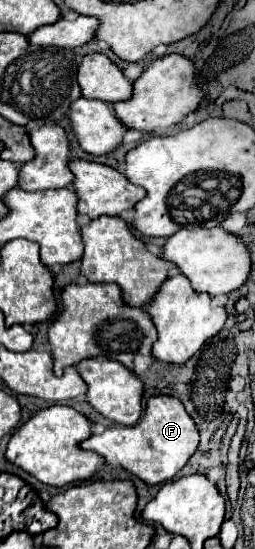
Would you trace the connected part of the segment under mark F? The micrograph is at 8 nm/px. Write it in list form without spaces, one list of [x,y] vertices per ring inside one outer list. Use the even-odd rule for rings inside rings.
[[[169,395],[151,397],[147,401],[147,409],[143,419],[133,427],[113,427],[119,431],[117,437],[111,431],[103,431],[101,435],[93,435],[81,443],[83,449],[95,451],[105,457],[107,465],[121,465],[123,469],[131,471],[139,479],[149,485],[165,483],[173,479],[173,475],[183,469],[189,457],[195,453],[199,445],[199,431],[193,419],[187,415],[183,403]]]

